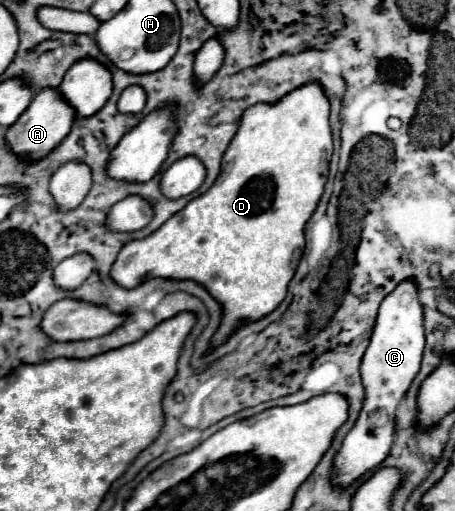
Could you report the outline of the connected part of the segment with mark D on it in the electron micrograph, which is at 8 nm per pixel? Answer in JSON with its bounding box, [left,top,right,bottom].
[110,82,332,352]

